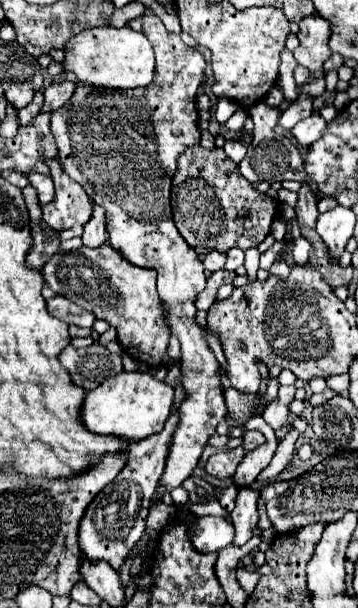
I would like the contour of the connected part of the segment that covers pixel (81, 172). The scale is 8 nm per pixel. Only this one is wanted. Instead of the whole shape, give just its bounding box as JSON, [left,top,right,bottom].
[51,16,227,500]

